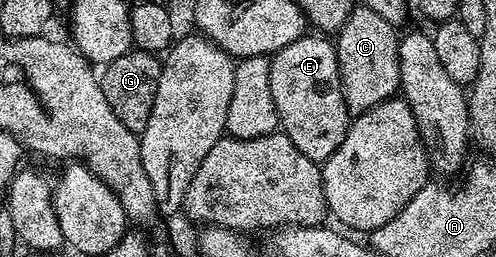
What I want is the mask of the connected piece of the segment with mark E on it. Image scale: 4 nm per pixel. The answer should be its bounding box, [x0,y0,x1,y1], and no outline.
[270,37,350,164]

